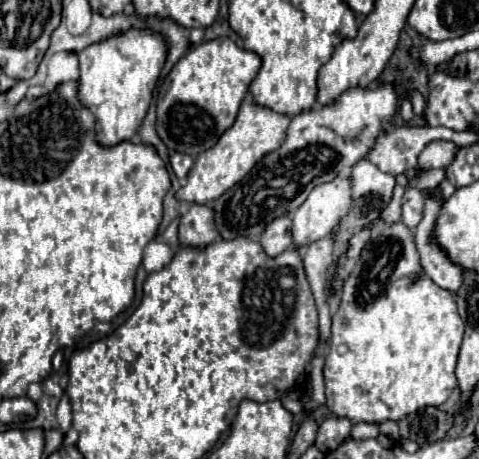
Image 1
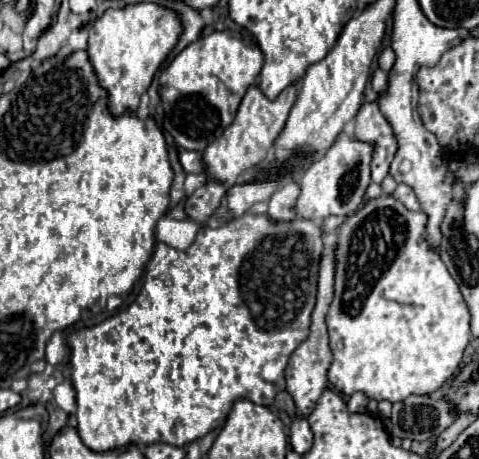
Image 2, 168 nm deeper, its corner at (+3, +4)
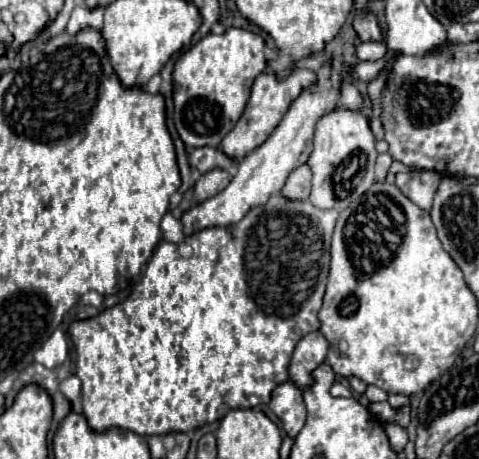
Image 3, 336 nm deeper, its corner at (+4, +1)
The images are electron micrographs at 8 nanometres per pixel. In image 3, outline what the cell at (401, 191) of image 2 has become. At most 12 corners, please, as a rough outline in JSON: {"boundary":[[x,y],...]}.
{"boundary":[[436,171],[396,173],[398,189],[420,209],[430,209]]}

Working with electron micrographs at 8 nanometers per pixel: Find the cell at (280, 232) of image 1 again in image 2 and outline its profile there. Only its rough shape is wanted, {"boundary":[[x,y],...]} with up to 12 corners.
{"boundary":[[285,182],[269,200],[271,220],[293,220],[297,182]]}

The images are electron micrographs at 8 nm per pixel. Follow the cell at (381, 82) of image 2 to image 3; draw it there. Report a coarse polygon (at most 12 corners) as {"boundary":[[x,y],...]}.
{"boundary":[[366,41],[356,47],[360,59],[376,61],[386,53],[384,41]]}

